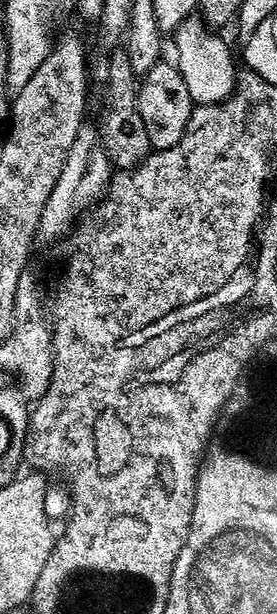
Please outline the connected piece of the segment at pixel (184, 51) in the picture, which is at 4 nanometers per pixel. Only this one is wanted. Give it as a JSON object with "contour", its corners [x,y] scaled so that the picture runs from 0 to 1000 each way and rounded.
{"contour":[[[715,26],[664,31],[621,55],[625,93],[643,116],[650,124],[664,124],[664,137],[679,137],[679,156],[693,156],[700,168],[722,173],[783,173],[845,148],[845,94],[830,90],[827,72],[787,55],[798,54],[776,52]]]}

